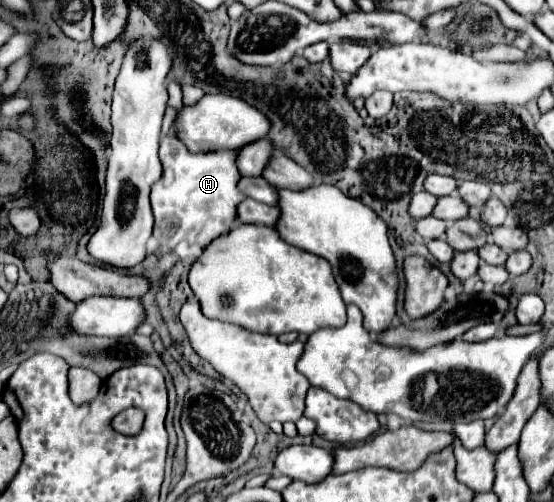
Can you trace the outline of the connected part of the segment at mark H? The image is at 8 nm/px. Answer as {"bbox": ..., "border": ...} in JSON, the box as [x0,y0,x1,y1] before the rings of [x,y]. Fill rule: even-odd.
{"bbox":[151,127,247,251],"border":[[[171,127],[169,133],[161,139],[161,149],[159,149],[159,157],[163,163],[163,173],[161,179],[153,185],[151,189],[151,207],[153,207],[153,215],[155,215],[155,229],[153,229],[153,237],[159,241],[159,247],[163,251],[171,251],[177,247],[177,243],[187,241],[189,245],[199,245],[201,249],[205,249],[213,239],[227,235],[233,227],[239,225],[237,221],[237,205],[247,197],[245,193],[241,193],[237,189],[241,173],[237,169],[237,151],[211,151],[211,153],[191,153],[181,139],[177,137],[177,129]]]}

